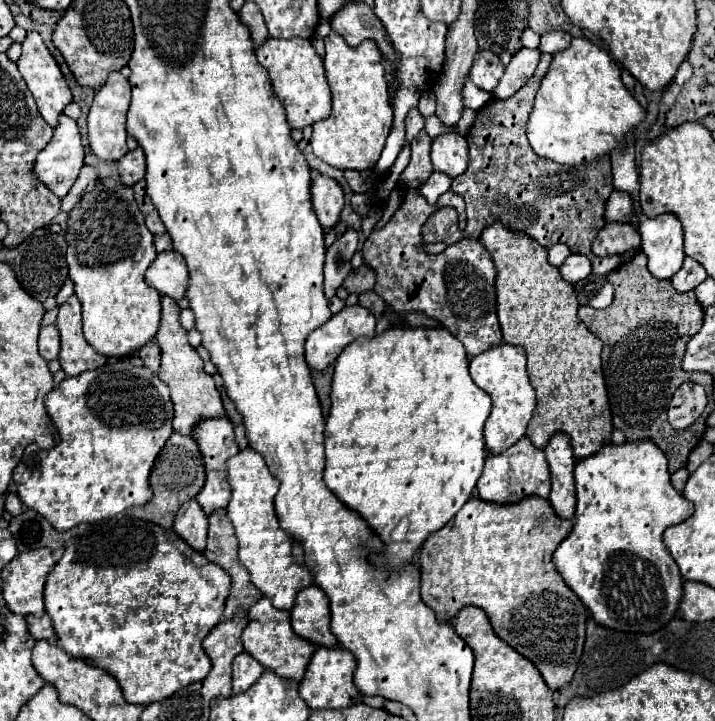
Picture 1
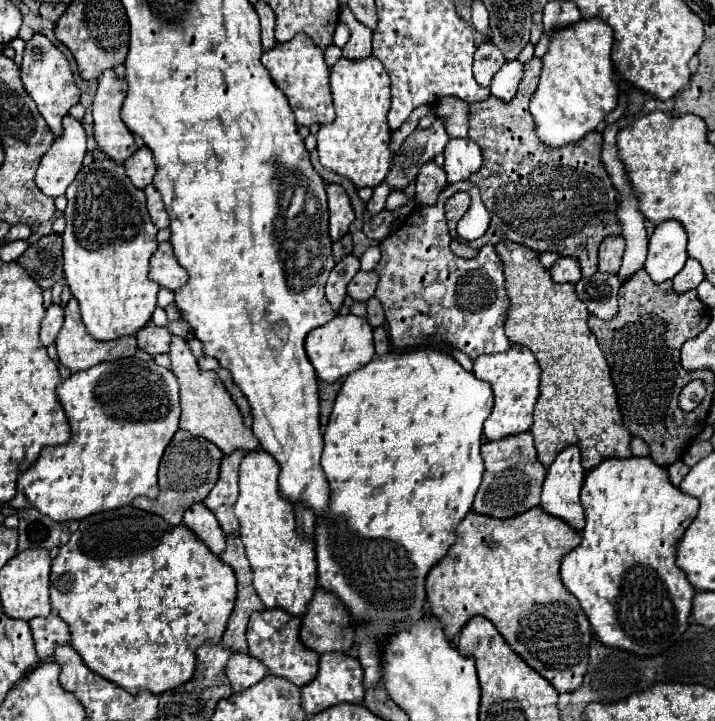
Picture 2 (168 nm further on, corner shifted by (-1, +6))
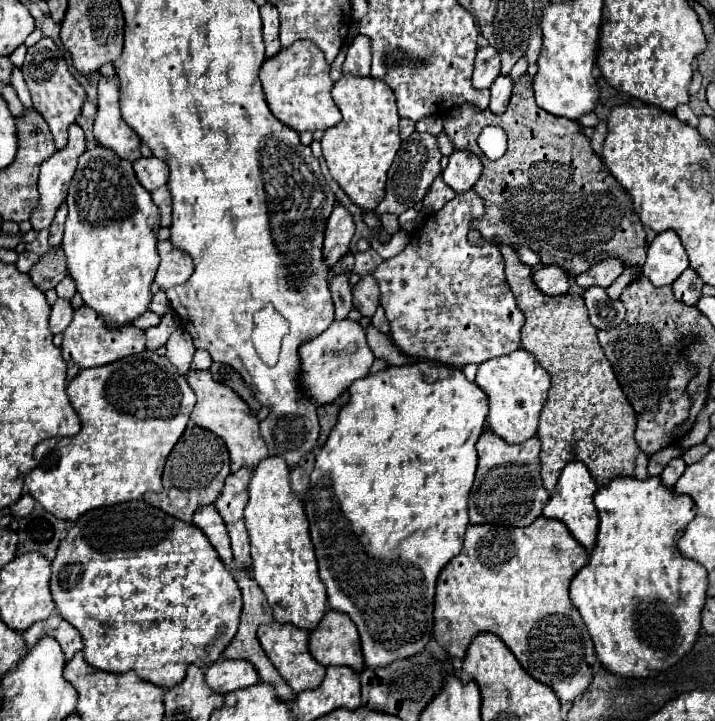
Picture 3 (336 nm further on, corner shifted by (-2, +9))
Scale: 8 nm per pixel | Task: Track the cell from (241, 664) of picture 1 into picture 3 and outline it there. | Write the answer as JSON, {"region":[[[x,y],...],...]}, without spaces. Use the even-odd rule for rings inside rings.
{"region":[[[221,659],[213,665],[207,667],[205,671],[205,683],[211,691],[215,693],[231,693],[237,689],[245,689],[255,685],[257,671],[253,669],[251,663],[245,661],[233,661],[233,659]]]}

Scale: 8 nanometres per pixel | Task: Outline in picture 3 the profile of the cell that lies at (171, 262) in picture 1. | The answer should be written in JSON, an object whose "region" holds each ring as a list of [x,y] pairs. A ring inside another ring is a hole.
{"region":[[[159,241],[159,257],[161,257],[161,263],[155,275],[155,283],[163,291],[173,285],[185,283],[195,269],[193,259],[187,253],[175,249],[171,241]]]}

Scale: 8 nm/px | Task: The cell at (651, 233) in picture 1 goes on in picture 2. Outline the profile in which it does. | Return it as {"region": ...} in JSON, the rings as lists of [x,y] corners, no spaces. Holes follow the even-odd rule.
{"region":[[[664,220],[656,226],[648,242],[646,272],[654,282],[672,280],[688,260],[686,254],[686,230],[676,220]]]}

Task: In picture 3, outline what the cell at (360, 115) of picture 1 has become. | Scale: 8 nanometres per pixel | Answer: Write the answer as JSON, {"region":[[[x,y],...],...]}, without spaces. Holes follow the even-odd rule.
{"region":[[[343,75],[333,87],[333,101],[337,103],[343,121],[325,131],[321,141],[323,157],[331,177],[349,195],[349,199],[363,211],[373,211],[385,197],[387,171],[401,145],[399,115],[393,91],[379,79],[357,79]]]}

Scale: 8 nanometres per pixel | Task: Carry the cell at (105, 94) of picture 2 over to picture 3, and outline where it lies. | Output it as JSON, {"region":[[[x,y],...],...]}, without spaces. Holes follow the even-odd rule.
{"region":[[[101,77],[99,81],[99,105],[93,127],[95,139],[113,149],[121,159],[137,161],[141,159],[141,139],[129,129],[119,113],[119,79]]]}

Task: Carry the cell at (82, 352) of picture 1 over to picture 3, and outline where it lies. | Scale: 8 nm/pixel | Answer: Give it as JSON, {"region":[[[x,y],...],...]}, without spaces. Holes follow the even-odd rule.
{"region":[[[81,307],[75,311],[71,325],[65,329],[63,333],[63,359],[65,361],[73,361],[79,367],[87,369],[87,367],[97,367],[97,365],[107,365],[113,361],[119,361],[127,355],[135,355],[143,351],[143,331],[133,327],[133,325],[125,325],[125,327],[107,327],[107,323],[101,319],[101,315],[97,315],[95,311],[89,311],[89,307]]]}

